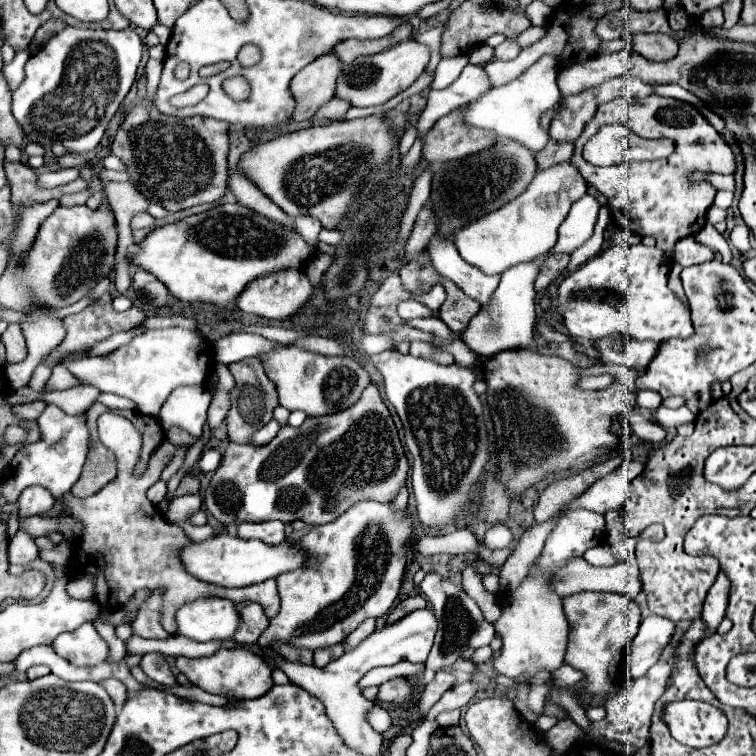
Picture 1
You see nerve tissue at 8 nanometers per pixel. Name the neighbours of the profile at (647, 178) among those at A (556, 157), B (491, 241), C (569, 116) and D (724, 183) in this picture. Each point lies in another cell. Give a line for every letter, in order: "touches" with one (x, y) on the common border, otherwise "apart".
A: touches (573, 152)
B: touches (579, 172)
C: touches (587, 123)
D: touches (719, 173)

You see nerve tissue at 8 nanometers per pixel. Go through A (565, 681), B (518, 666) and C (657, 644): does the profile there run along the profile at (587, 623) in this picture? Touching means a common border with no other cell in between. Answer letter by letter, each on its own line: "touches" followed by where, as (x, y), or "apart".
A: touches (577, 668)
B: touches (568, 628)
C: touches (636, 632)

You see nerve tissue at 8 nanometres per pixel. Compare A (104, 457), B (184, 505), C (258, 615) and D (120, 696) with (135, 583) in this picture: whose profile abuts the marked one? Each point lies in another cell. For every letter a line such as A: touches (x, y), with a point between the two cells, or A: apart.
A: touches (110, 451)
B: touches (167, 520)
C: touches (258, 603)
D: apart

